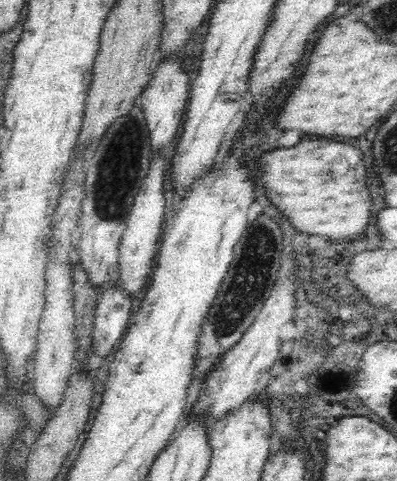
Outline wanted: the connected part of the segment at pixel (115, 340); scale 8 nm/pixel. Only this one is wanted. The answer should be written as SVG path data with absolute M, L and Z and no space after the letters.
M116 288L104 290L97 300L96 316L93 330L93 354L100 360L106 360L116 352L120 340L132 324L131 302L127 296Z

